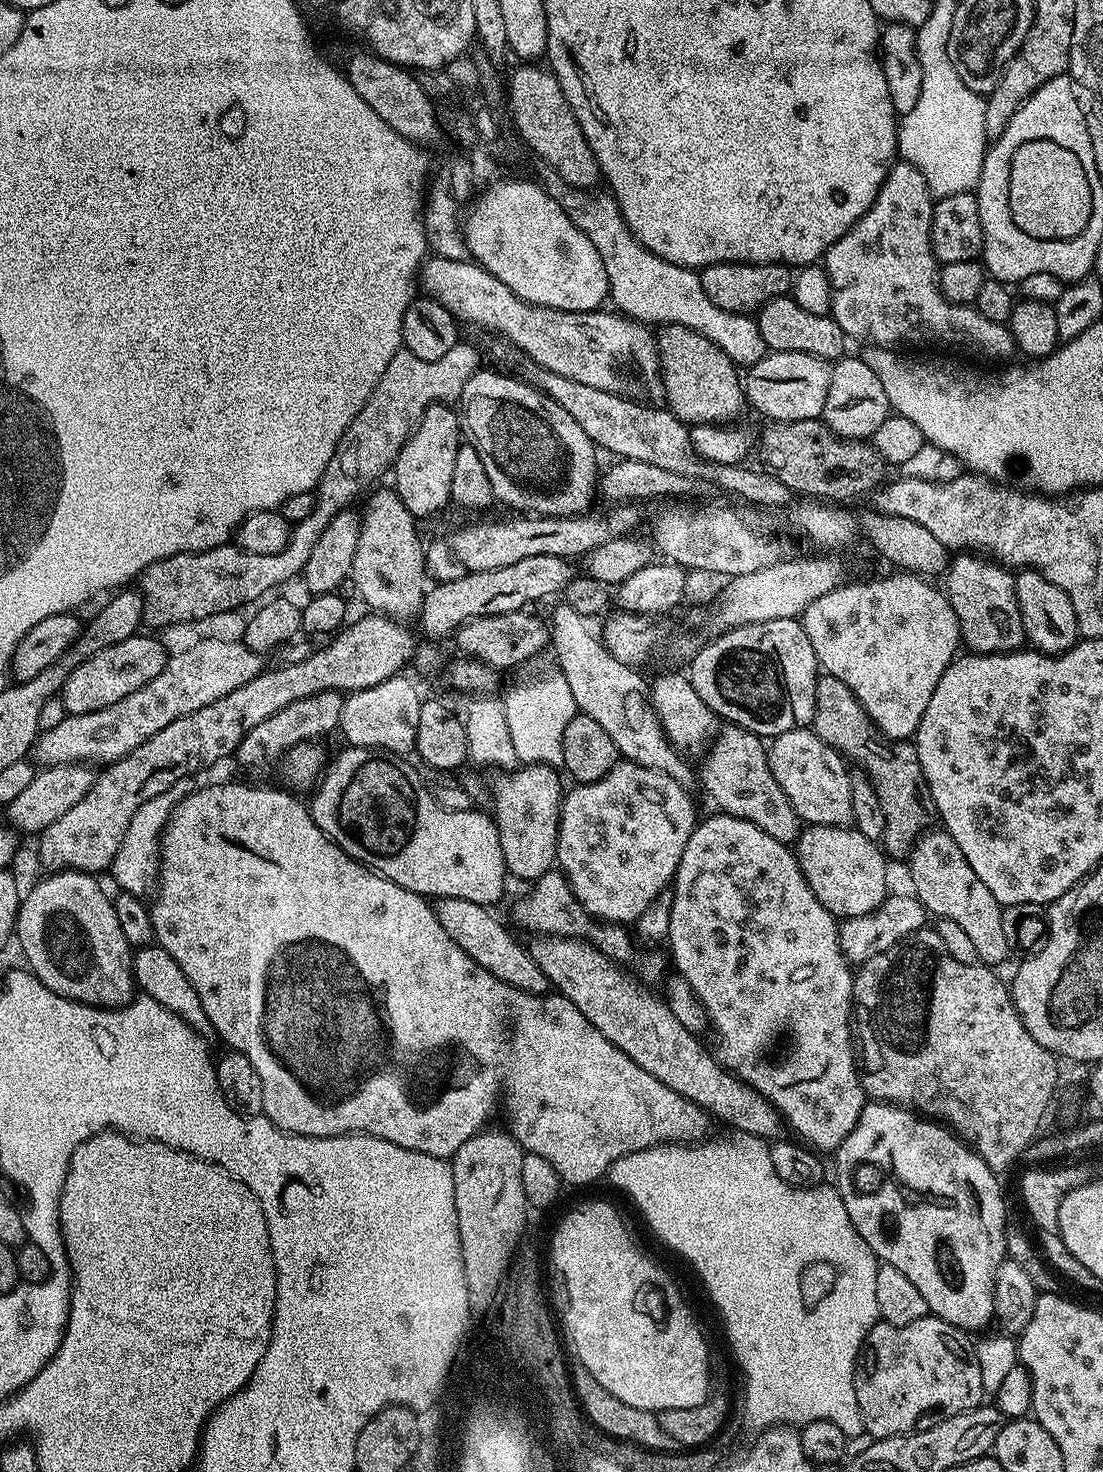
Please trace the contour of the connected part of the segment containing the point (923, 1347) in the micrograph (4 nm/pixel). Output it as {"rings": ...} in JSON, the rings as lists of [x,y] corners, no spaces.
{"rings":[[[931,1314],[918,1318],[918,1322],[910,1322],[906,1326],[894,1326],[893,1324],[877,1322],[877,1324],[868,1331],[868,1336],[864,1340],[864,1346],[860,1349],[860,1359],[856,1361],[856,1393],[858,1394],[858,1406],[862,1414],[864,1430],[869,1437],[881,1440],[887,1436],[906,1436],[910,1432],[921,1432],[924,1428],[934,1426],[954,1414],[962,1414],[971,1408],[981,1407],[983,1400],[980,1399],[985,1399],[986,1396],[982,1386],[981,1371],[976,1361],[975,1351],[973,1351],[971,1347],[968,1346],[967,1348],[967,1346],[964,1345],[963,1338],[965,1339],[961,1329],[956,1328],[950,1322],[939,1320],[937,1316]]]}

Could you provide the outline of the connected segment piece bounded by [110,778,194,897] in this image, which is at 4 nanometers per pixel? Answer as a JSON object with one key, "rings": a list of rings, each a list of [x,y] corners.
{"rings":[[[185,778],[174,782],[170,790],[162,790],[162,794],[154,794],[130,818],[130,830],[126,830],[126,838],[122,838],[122,846],[114,858],[110,869],[110,876],[116,879],[116,888],[125,892],[132,892],[138,897],[143,897],[144,892],[151,893],[157,887],[160,874],[160,842],[158,837],[163,833],[168,825],[168,819],[172,816],[172,811],[176,808],[176,803],[182,798],[186,798],[194,790],[191,779]]]}

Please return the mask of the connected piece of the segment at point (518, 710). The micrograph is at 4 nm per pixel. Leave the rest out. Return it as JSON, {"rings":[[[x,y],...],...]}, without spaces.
{"rings":[[[559,670],[544,672],[541,676],[532,676],[529,680],[520,680],[508,693],[503,693],[506,721],[510,726],[510,735],[521,765],[547,764],[560,766],[564,763],[564,735],[570,718],[578,714],[574,694],[570,694],[570,685]]]}

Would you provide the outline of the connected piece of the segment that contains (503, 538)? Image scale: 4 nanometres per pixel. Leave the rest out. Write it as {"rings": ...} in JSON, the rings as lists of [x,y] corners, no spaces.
{"rings":[[[624,502],[613,507],[609,516],[592,516],[593,514],[581,514],[578,516],[538,516],[524,514],[521,520],[500,520],[497,524],[468,524],[465,528],[456,528],[445,536],[437,538],[433,544],[426,548],[426,568],[433,581],[443,582],[466,578],[466,574],[474,574],[482,570],[494,570],[498,566],[510,566],[510,562],[519,562],[522,558],[530,558],[534,554],[554,554],[565,558],[583,558],[593,552],[602,542],[611,540],[617,536],[627,536],[635,533],[640,524],[640,512],[635,503]]]}

